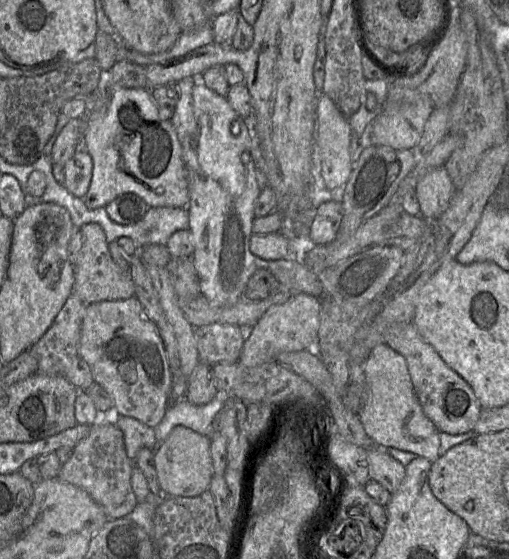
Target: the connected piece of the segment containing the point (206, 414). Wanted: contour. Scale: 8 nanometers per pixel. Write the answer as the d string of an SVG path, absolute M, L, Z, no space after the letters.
M217 392L205 405L194 405L186 399L170 403L161 422L153 428L156 442L162 443L176 426L184 426L210 437L212 424L224 407L228 396L230 394L226 392Z

